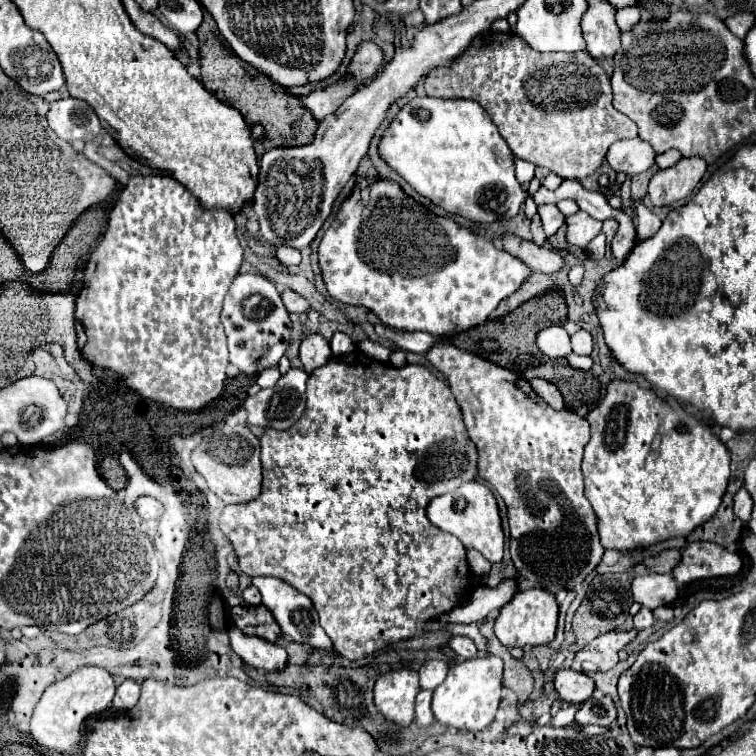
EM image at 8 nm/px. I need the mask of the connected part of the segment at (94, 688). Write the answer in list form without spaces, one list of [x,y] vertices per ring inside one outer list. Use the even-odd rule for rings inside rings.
[[[83,666],[69,674],[67,678],[53,682],[37,702],[29,726],[31,738],[51,750],[61,754],[71,754],[73,750],[81,748],[81,740],[85,738],[85,720],[95,718],[107,710],[115,696],[115,682],[113,676],[97,666]]]

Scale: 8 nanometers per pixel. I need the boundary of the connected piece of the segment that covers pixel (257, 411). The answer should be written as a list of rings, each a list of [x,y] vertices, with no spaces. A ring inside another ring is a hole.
[[[291,368],[273,388],[259,390],[243,402],[247,410],[247,424],[261,428],[287,430],[305,410],[305,382],[307,374],[301,368]]]

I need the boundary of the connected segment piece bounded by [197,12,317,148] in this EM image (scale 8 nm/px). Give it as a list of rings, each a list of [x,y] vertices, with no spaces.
[[[205,12],[205,18],[197,28],[197,38],[201,58],[201,82],[217,100],[223,100],[231,108],[239,110],[249,126],[261,124],[265,128],[265,138],[271,140],[273,146],[303,146],[313,140],[317,122],[311,112],[301,106],[299,98],[289,96],[279,84],[269,80],[265,74],[235,58],[225,38],[219,34],[217,24],[209,12]]]

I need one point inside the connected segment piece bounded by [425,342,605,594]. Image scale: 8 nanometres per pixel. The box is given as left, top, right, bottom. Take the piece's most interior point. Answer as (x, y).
(531, 454)

